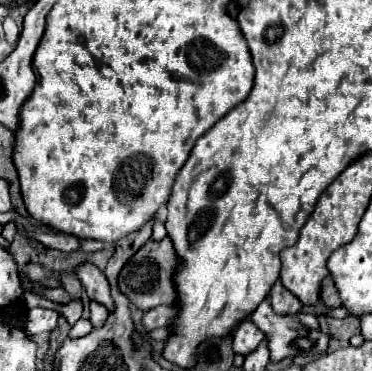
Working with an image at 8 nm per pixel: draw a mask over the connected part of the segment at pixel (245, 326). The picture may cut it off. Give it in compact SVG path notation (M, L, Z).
M243 319L235 329L233 329L233 349L235 353L247 355L253 349L257 349L257 345L263 339L263 331L257 329L257 325L251 319Z

